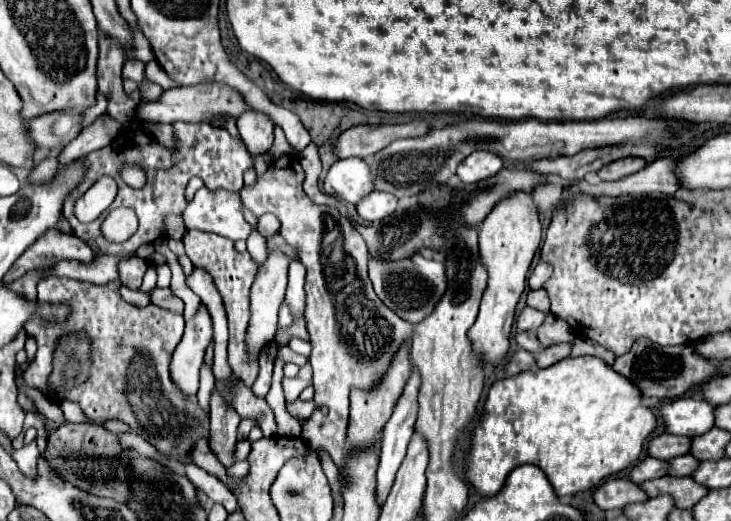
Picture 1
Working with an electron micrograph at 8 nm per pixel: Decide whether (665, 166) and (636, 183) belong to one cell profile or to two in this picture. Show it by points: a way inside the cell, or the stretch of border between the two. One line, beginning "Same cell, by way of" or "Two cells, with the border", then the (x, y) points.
Same cell, by way of (650, 176)

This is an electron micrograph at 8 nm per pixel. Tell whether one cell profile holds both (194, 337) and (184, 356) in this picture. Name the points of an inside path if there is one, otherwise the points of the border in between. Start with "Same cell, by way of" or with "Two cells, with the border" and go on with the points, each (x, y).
Same cell, by way of (189, 346)

